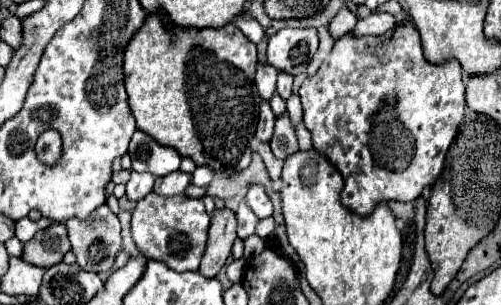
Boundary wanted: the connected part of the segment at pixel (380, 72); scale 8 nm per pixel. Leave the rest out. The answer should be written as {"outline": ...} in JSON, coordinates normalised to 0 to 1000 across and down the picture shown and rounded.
{"outline":[[[794,82],[778,102],[770,102],[766,115],[750,115],[750,121],[719,121],[707,128],[703,108],[687,115],[679,134],[667,141],[667,161],[659,174],[659,187],[643,207],[643,220],[635,226],[631,246],[615,252],[599,298],[595,298],[599,325],[603,325],[603,351],[607,351],[607,410],[611,423],[623,436],[623,462],[627,462],[627,489],[635,502],[643,502],[687,580],[687,626],[683,626],[683,672],[699,679],[711,705],[739,705],[747,692],[750,672],[766,666],[766,659],[826,659],[842,639],[846,613],[862,613],[866,593],[878,580],[882,554],[886,554],[886,521],[894,502],[898,469],[906,462],[914,416],[926,390],[926,357],[930,357],[930,331],[926,331],[926,259],[922,259],[922,220],[914,200],[894,200],[886,213],[858,213],[846,180],[842,180],[842,141],[838,141],[838,115],[830,102],[826,82]]]}

